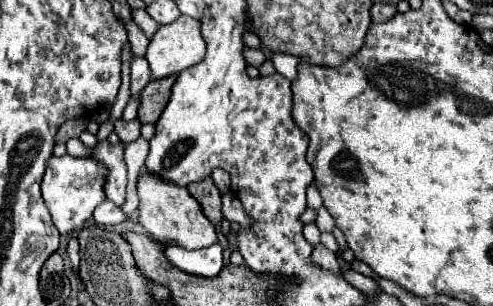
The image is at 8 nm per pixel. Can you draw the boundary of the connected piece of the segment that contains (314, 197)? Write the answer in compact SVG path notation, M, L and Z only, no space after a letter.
M310 183L310 185L308 185L306 195L308 195L308 207L312 207L312 209L320 209L320 207L322 207L322 197L320 197L320 193L318 193L316 183Z

